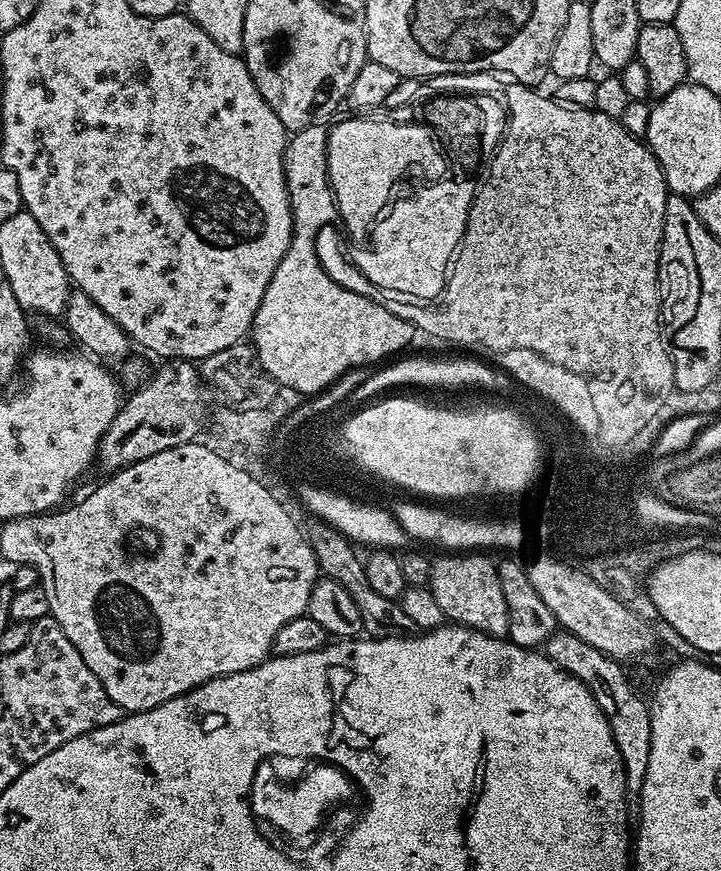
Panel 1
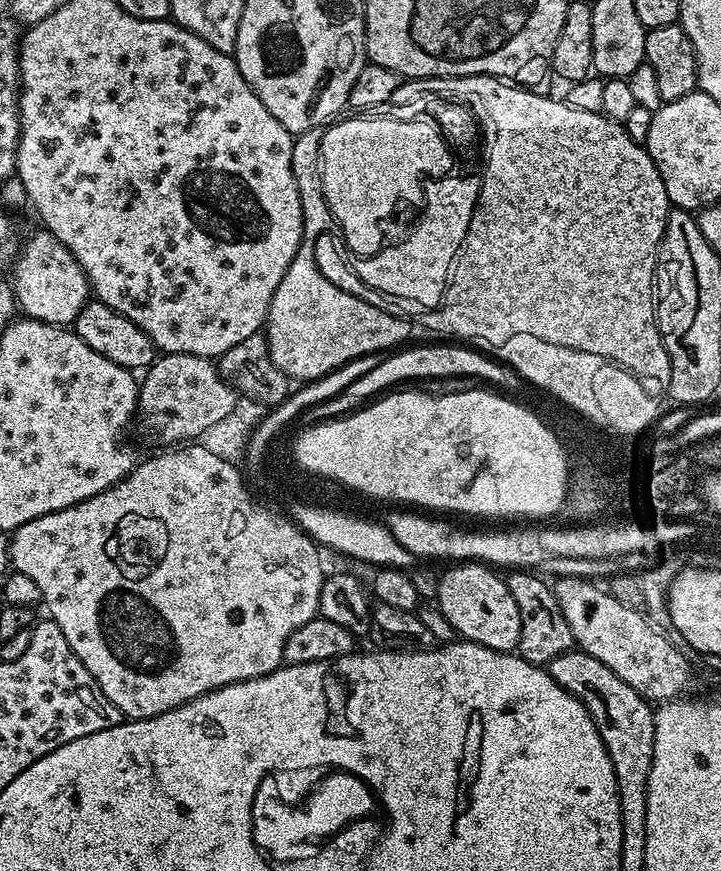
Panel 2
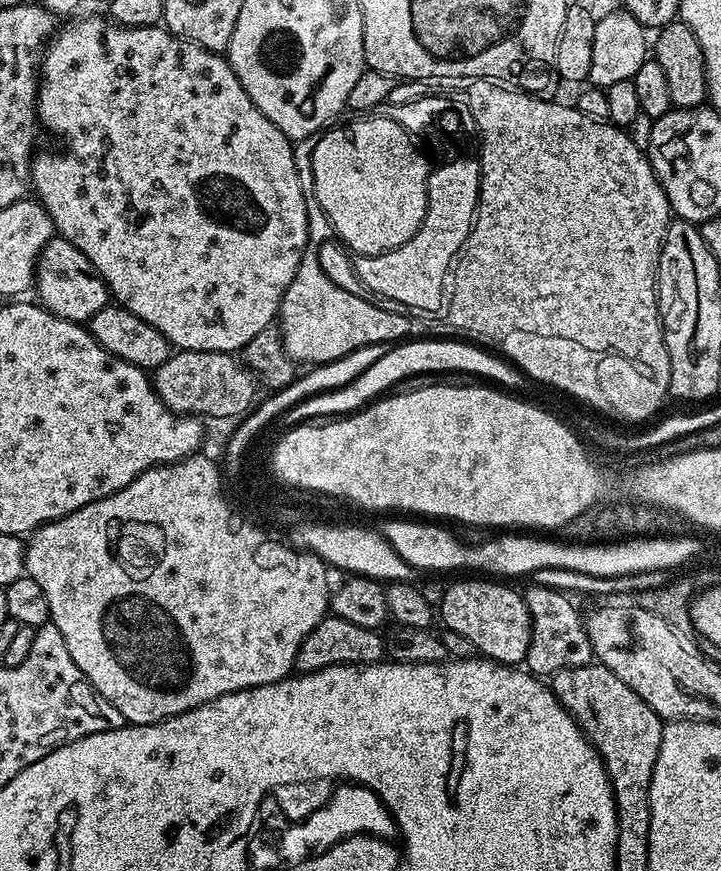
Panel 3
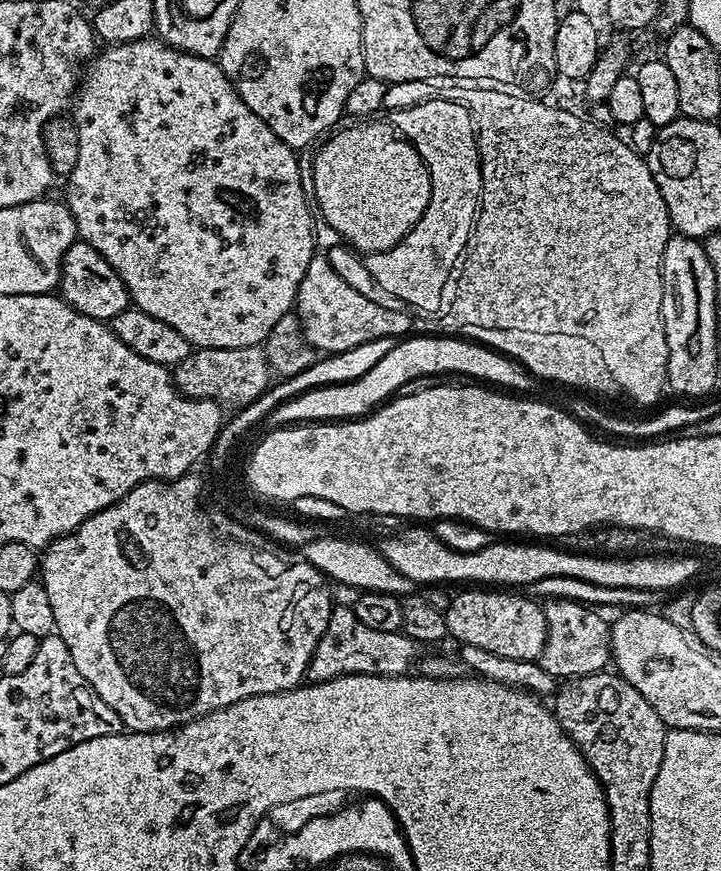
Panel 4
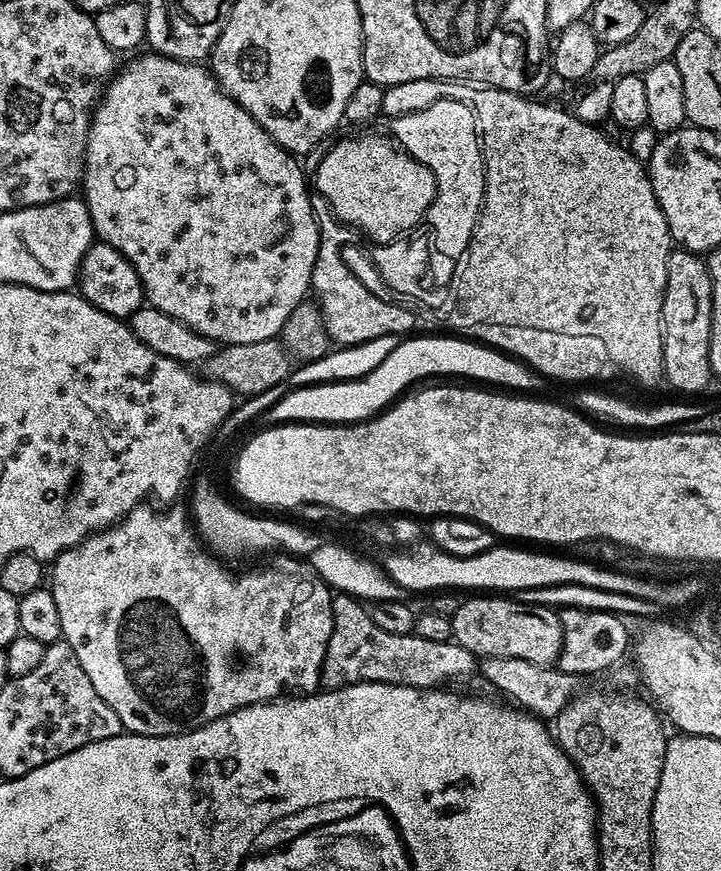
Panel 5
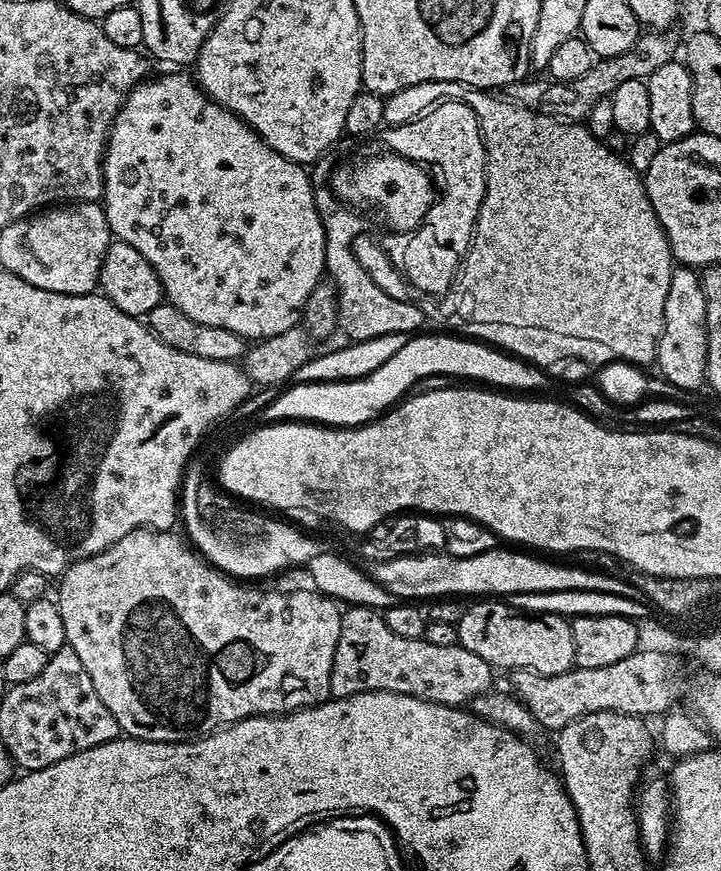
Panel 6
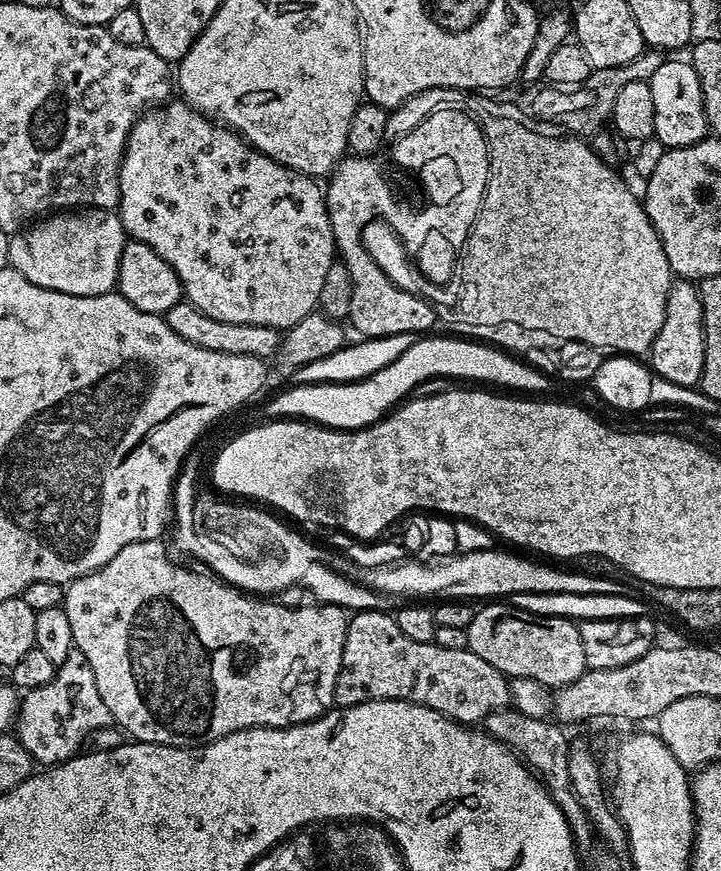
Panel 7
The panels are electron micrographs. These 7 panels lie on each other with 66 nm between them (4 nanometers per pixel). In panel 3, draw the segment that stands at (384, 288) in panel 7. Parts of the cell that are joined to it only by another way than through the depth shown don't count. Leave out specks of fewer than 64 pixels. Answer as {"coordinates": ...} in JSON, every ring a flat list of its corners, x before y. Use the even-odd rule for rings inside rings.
{"coordinates":[[315,202,309,203,308,239,311,242,304,248,302,262,294,274,294,282,290,282,282,298,278,313,278,327,284,335,288,355,301,365,306,364,304,366,334,362,352,351,371,344,392,346,409,335,407,315,384,310,367,295,352,294,349,290,336,286,323,273,322,266,319,265,317,246,329,239,328,227,328,219,324,216,322,206]]}

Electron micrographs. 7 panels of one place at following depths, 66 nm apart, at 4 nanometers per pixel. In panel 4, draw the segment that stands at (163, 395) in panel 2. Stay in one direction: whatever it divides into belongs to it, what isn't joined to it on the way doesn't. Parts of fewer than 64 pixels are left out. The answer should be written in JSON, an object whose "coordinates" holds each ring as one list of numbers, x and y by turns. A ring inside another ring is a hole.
{"coordinates":[[263,347,255,348,198,348,184,361,175,365,176,388,183,396,195,400,214,400,221,406,229,404,230,409,239,410,259,399,274,380,274,373,268,366]]}

